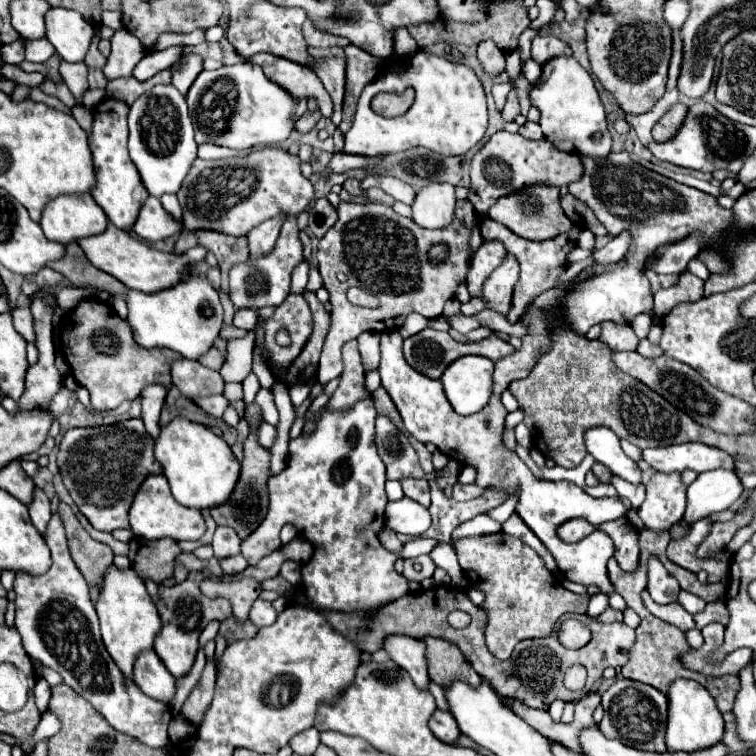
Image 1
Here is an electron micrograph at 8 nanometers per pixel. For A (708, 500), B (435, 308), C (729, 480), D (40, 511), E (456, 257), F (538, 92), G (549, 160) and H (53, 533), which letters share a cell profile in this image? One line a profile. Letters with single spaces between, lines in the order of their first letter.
A C
B E
D
F
G
H

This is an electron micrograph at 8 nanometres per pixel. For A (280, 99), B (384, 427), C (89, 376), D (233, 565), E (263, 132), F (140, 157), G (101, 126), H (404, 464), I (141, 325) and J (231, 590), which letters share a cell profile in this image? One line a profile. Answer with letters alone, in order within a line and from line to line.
A E
B H
C
D
F
G
I
J

